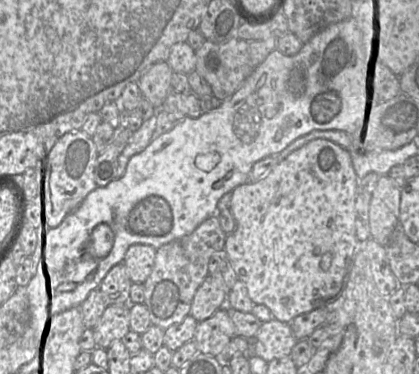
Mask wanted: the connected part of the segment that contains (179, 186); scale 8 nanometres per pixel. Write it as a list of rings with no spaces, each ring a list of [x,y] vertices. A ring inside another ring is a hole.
[[[350,18],[334,23],[319,31],[303,44],[303,47],[296,55],[287,56],[278,50],[272,51],[231,97],[222,100],[222,104],[218,108],[203,113],[198,118],[185,117],[171,130],[154,138],[143,151],[130,158],[121,178],[91,191],[80,206],[62,221],[43,249],[39,257],[36,273],[26,286],[29,310],[28,326],[33,329],[37,341],[41,344],[63,313],[71,308],[80,307],[89,294],[98,289],[107,273],[114,266],[122,263],[130,246],[142,244],[158,249],[162,245],[192,233],[203,221],[216,214],[218,201],[223,195],[247,182],[248,174],[256,162],[281,152],[297,138],[313,131],[342,130],[356,132],[368,121],[375,109],[376,106],[372,100],[372,79],[369,82],[368,64],[364,57],[362,35],[354,19]]]

